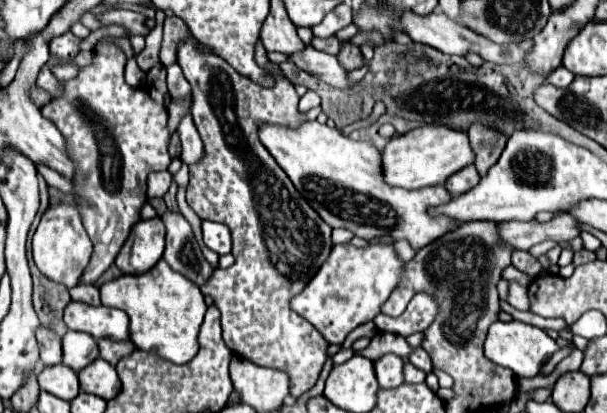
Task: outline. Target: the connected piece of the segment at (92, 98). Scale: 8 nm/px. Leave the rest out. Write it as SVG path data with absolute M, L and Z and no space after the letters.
M95 45L93 65L83 67L73 81L67 81L61 99L53 99L41 109L69 139L69 155L77 159L81 175L85 175L85 183L75 183L79 195L75 203L93 241L93 257L81 283L95 283L115 261L133 225L141 219L141 207L147 201L147 175L151 171L165 171L171 163L167 153L167 109L151 101L145 87L129 87L125 83L125 63L125 53L117 45Z

